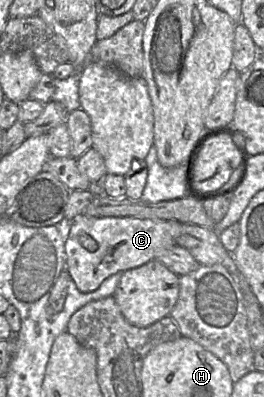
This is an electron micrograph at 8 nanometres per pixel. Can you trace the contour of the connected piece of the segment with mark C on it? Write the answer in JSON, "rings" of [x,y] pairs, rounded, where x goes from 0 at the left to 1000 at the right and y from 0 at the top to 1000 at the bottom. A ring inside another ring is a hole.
{"rings":[[[307,539],[246,572],[246,637],[250,678],[311,738],[345,738],[367,730],[379,718],[417,695],[455,685],[466,688],[504,675],[591,655],[629,630],[667,615],[667,599],[686,587],[686,559],[667,554],[576,554],[523,552],[504,547],[345,547]],[[330,589],[352,599],[371,622],[356,635],[337,635],[299,610],[299,594]]]}

